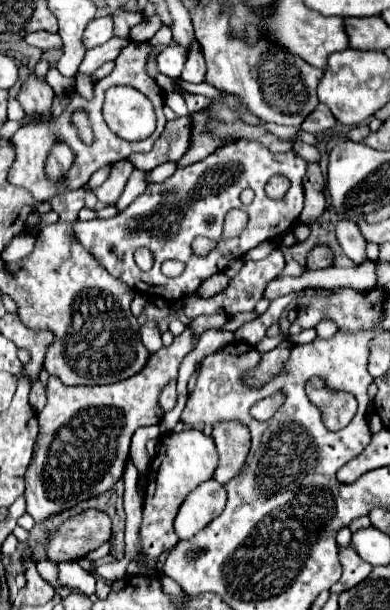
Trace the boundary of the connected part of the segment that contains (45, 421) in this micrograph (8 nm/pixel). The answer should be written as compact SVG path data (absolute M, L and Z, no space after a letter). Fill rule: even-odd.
M227 315L195 317L169 347L161 347L157 353L151 353L143 373L137 373L127 381L101 387L67 387L59 379L49 377L47 405L37 415L39 437L31 465L25 473L27 513L37 523L53 513L77 505L83 499L109 491L117 483L117 479L123 475L135 429L155 425L163 417L163 411L157 405L159 391L169 379L177 377L183 357L197 347L201 333L207 329L219 329L225 325L225 321Z

